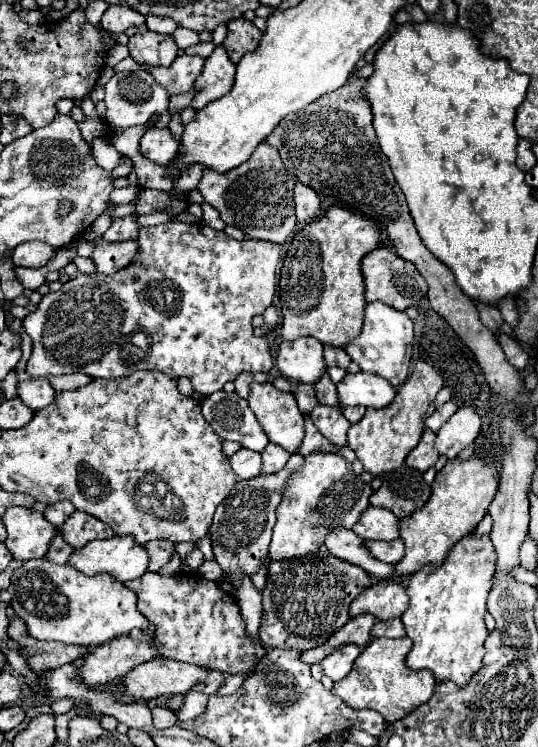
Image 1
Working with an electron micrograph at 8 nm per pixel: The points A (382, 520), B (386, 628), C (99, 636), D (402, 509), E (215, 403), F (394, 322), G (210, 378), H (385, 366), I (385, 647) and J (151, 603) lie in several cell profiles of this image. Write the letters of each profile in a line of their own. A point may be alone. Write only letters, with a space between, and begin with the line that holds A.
A
B
C
D
E
F H
G
I
J

